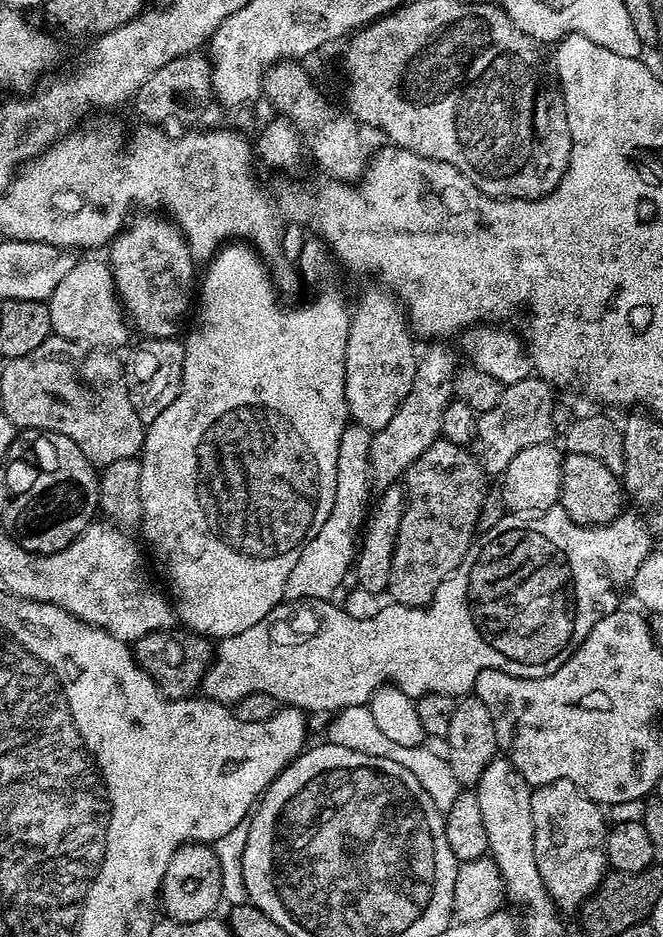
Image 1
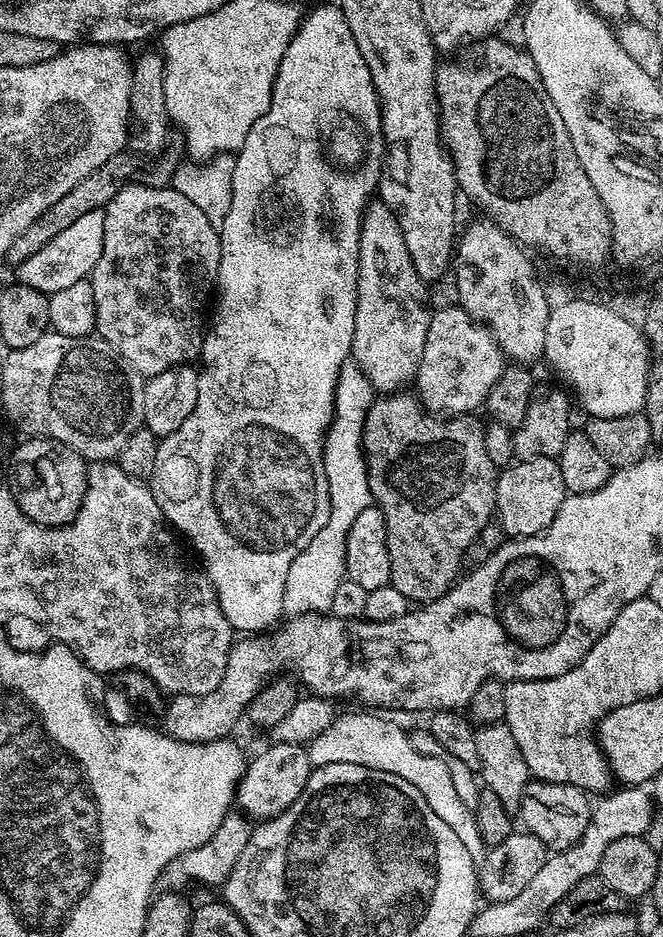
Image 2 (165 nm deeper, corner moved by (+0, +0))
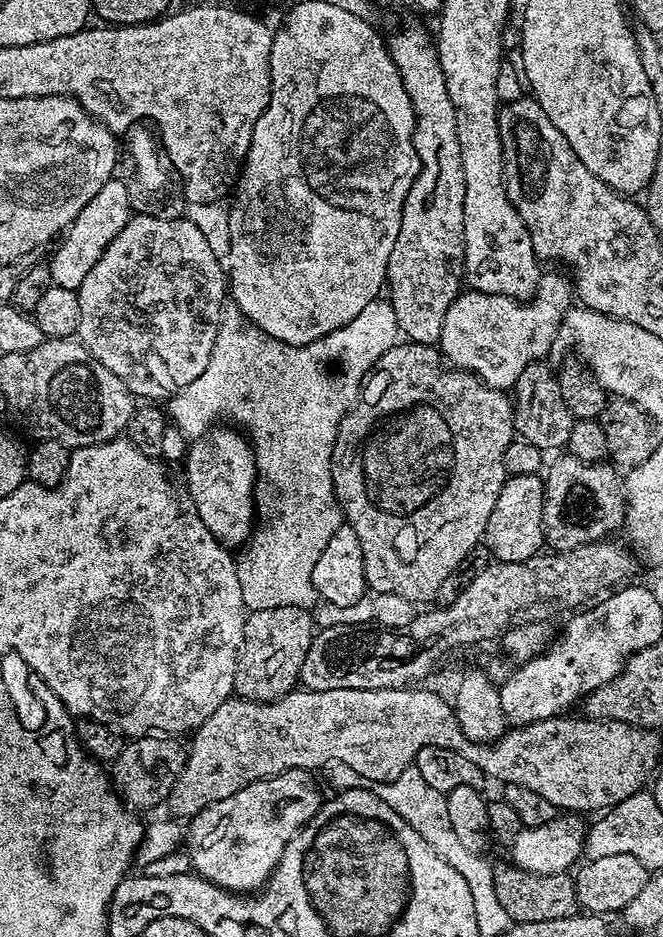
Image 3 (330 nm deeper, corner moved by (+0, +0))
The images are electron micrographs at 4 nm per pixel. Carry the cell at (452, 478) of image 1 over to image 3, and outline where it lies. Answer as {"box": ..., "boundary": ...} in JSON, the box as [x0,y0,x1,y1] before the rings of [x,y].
{"box":[332,342,514,606],"boundary":[[[401,342],[386,350],[382,358],[378,358],[372,371],[368,373],[351,412],[342,418],[332,447],[334,494],[340,504],[341,512],[344,513],[346,523],[354,530],[354,534],[358,534],[358,542],[362,542],[366,582],[373,593],[399,594],[401,598],[411,600],[417,606],[432,602],[427,600],[432,600],[439,594],[440,587],[455,574],[456,567],[475,550],[476,543],[479,545],[483,541],[484,531],[490,522],[490,510],[494,510],[494,502],[498,502],[498,494],[506,479],[504,455],[506,446],[510,446],[512,439],[514,439],[514,429],[509,393],[492,388],[489,384],[483,384],[473,372],[461,372],[460,369],[449,366],[442,359],[439,347],[431,344]]]}

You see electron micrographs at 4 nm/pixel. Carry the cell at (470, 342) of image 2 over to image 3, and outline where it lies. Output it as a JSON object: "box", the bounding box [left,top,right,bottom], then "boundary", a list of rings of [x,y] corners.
{"box":[438,271,574,389],"boundary":[[[545,271],[540,277],[540,289],[526,301],[498,294],[461,291],[450,310],[446,310],[446,319],[442,322],[438,347],[443,359],[461,372],[473,372],[483,384],[492,388],[515,389],[518,374],[551,353],[562,318],[573,307],[574,284],[565,276]]]}

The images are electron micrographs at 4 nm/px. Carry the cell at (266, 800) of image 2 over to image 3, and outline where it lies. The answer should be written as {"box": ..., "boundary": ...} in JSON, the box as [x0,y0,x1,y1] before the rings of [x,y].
{"box":[186,768,322,894],"boundary":[[[287,768],[264,780],[247,784],[238,794],[222,798],[191,817],[186,828],[186,853],[199,879],[237,894],[252,894],[268,883],[290,838],[320,809],[322,795],[311,771]]]}

